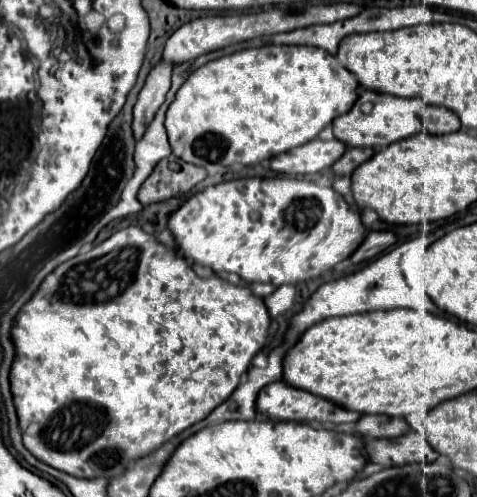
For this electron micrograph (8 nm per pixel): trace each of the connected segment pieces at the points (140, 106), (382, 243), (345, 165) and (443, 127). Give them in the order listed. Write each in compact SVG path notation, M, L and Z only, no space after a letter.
M160 59L152 71L146 77L146 83L138 95L138 101L134 105L134 137L140 139L146 131L146 125L154 119L158 107L164 103L164 97L170 89L170 77L172 77L172 63Z
M372 231L372 233L368 233L366 241L358 247L358 251L350 259L352 259L352 263L370 261L396 243L398 243L396 233L392 233L392 231Z
M348 147L346 153L332 165L336 175L350 175L360 163L370 159L374 155L374 149L370 147Z
M426 105L422 111L422 123L432 135L444 135L460 129L460 119L454 111L448 111L446 107L434 107Z

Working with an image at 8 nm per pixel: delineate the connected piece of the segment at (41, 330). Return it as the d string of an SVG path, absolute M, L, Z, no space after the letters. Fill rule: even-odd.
M130 225L122 231L116 231L104 243L96 245L88 253L80 253L74 259L58 265L38 287L34 297L22 307L16 317L12 337L16 345L16 357L10 371L10 385L14 395L14 405L20 419L20 429L24 435L24 445L32 451L40 461L66 471L74 477L116 477L126 471L126 465L150 455L156 451L164 441L182 433L190 425L202 421L212 409L222 405L232 391L238 387L242 373L250 367L254 355L266 345L268 329L270 329L270 313L262 297L254 295L250 287L232 285L220 277L198 277L182 257L178 257L170 247L160 243L154 235L142 231L136 225ZM28 425L36 425L36 435L30 429L28 439Z

